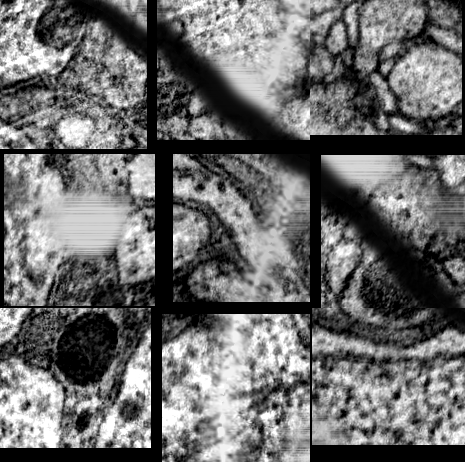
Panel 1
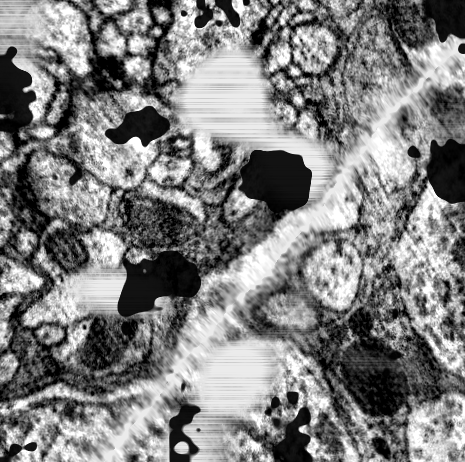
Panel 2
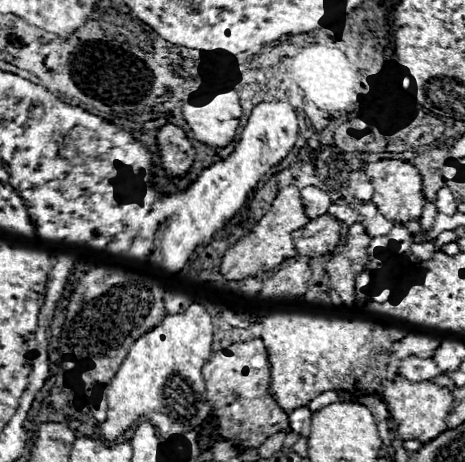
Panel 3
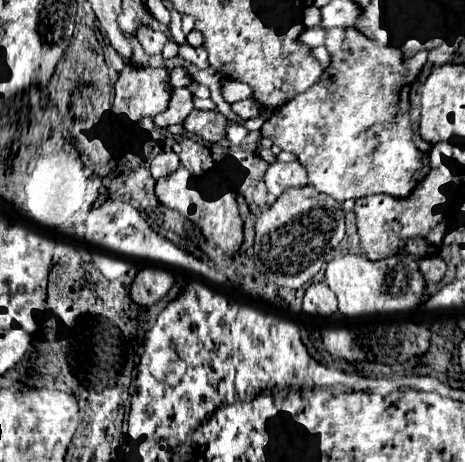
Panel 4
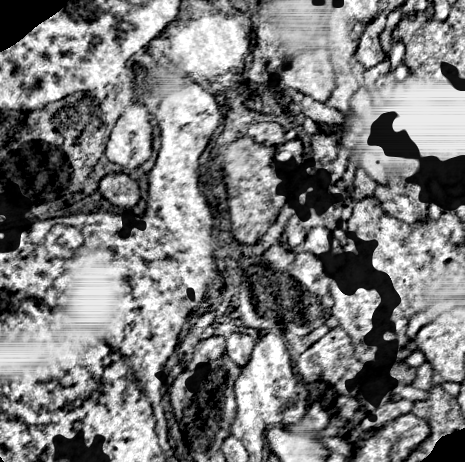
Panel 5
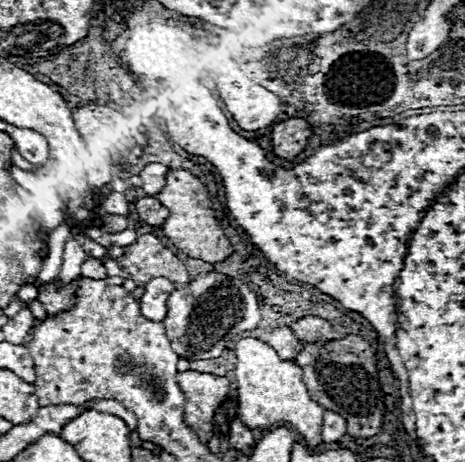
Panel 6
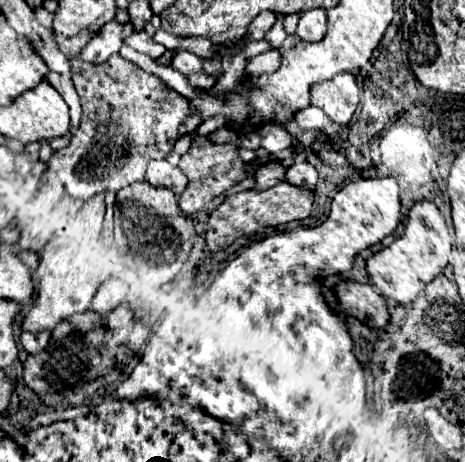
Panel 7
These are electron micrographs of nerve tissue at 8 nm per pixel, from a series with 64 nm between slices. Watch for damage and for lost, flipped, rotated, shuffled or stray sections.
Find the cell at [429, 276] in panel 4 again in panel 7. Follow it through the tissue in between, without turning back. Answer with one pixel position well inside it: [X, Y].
[32, 240]

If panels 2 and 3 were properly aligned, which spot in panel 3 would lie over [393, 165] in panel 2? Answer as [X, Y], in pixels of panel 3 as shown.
[320, 76]

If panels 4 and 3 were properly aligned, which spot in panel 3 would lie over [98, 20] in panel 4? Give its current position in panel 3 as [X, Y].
[453, 139]

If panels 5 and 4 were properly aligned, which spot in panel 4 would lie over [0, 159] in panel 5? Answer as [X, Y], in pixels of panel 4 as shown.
[66, 372]

